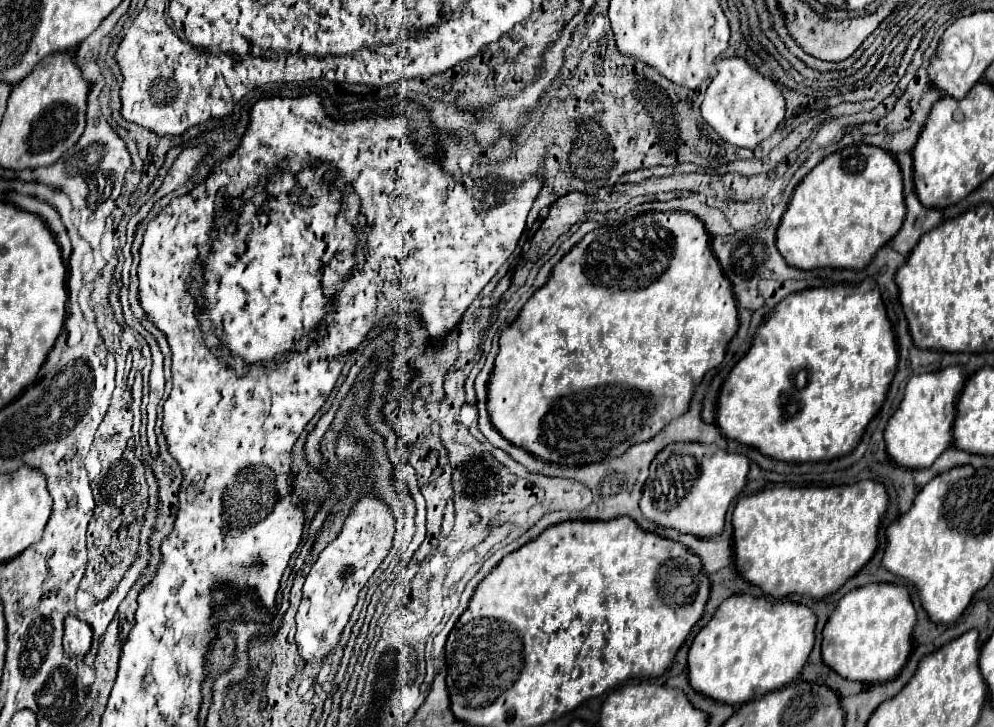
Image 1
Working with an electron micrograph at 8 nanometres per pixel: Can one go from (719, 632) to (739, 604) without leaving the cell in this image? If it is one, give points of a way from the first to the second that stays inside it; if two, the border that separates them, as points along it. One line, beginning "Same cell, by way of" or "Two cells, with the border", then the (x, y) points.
Same cell, by way of (732, 619)

